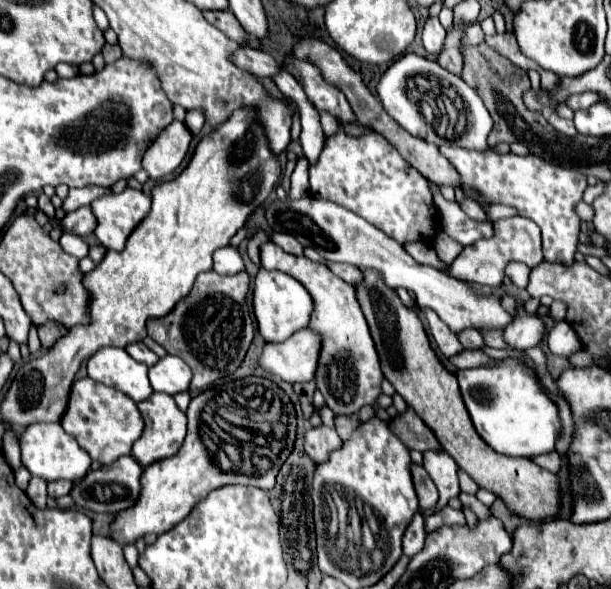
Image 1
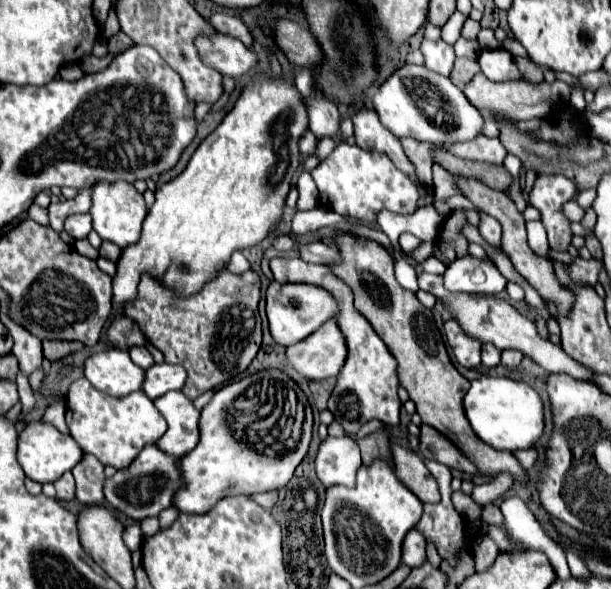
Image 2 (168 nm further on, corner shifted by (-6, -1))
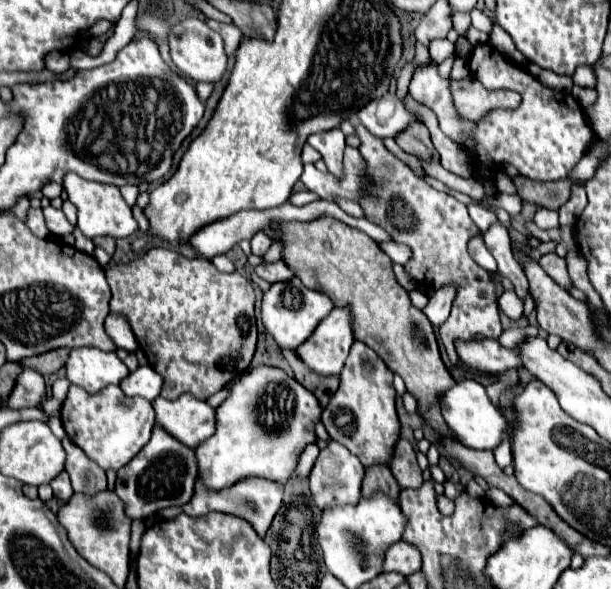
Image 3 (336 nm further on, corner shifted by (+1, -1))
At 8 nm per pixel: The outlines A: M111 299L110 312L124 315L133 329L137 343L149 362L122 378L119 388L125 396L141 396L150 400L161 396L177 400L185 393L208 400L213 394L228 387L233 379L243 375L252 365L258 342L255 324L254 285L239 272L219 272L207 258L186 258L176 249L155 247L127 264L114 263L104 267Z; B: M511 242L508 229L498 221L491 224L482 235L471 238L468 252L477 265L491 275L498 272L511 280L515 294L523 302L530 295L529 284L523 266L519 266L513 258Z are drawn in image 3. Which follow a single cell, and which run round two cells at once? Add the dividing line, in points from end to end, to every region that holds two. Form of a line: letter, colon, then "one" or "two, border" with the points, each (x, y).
A: two, border (148, 365), (162, 378), (160, 395)
B: two, border (482, 235), (484, 245), (496, 261), (496, 271)

